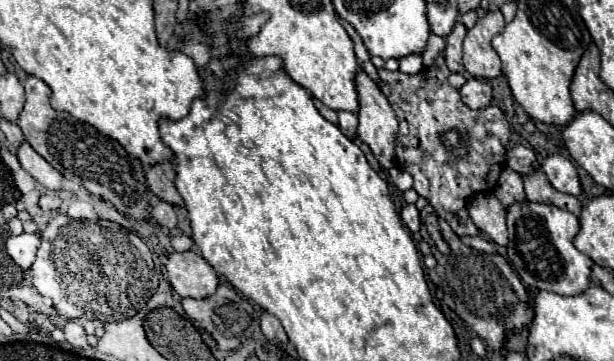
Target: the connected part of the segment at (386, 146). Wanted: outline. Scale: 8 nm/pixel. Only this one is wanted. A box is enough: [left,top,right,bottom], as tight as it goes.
[357,70,399,168]

